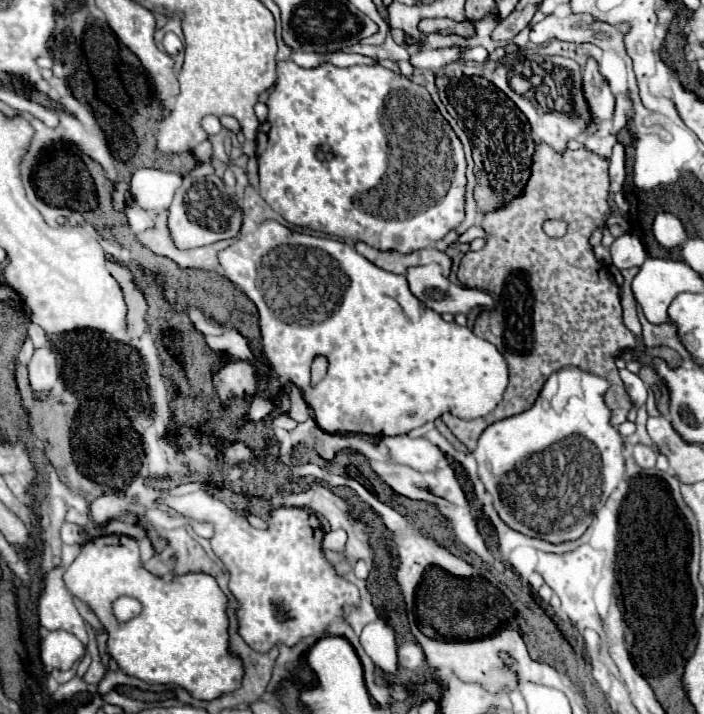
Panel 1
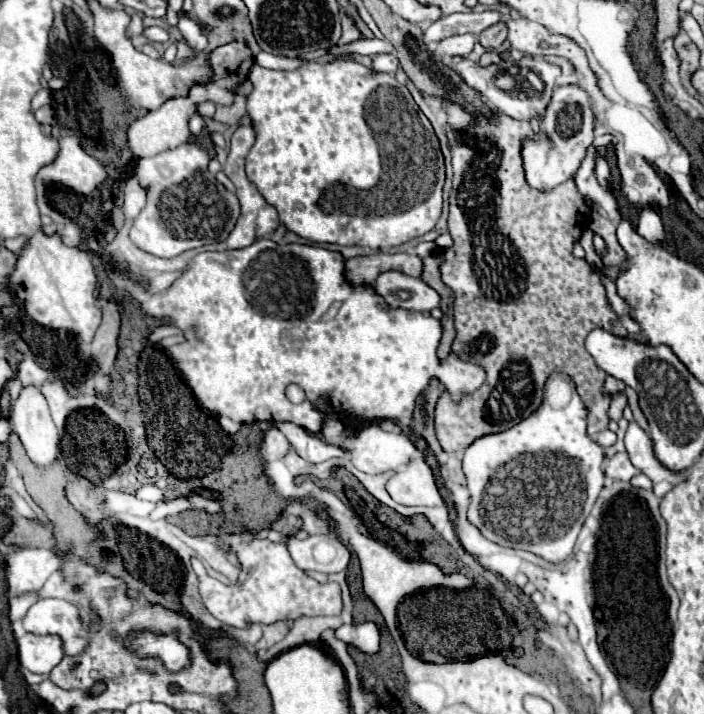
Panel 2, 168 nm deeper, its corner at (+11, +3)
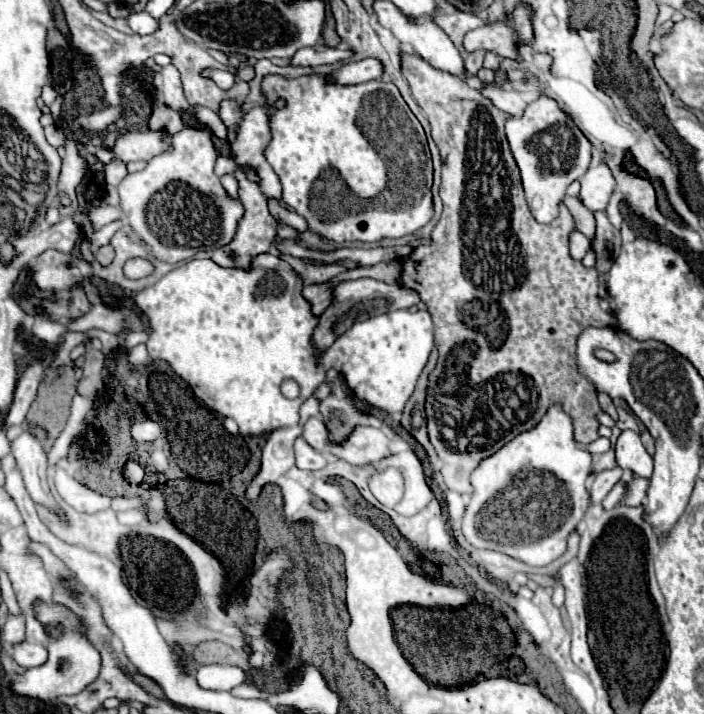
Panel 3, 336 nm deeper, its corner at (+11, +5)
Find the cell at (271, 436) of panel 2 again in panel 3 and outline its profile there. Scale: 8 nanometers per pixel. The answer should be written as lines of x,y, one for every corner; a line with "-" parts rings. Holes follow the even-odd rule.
280,427
268,435
268,441
262,449
262,467
248,487
248,497
256,499
262,485
276,483
276,479
294,465
294,439
302,433
302,427

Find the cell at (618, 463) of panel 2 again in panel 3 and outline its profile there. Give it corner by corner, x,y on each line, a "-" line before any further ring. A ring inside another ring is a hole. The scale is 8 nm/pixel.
618,465
614,469
606,469
606,471
596,473
594,483
590,487
592,501
602,501
608,495
608,491
622,479
622,475
624,475
624,469
620,469

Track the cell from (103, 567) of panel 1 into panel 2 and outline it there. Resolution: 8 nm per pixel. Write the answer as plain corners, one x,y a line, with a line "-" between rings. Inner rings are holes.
176,635
136,637
132,645
136,647
138,655
142,655
142,657
144,655
160,657
170,671
178,671
188,665
188,651
180,641
176,641

